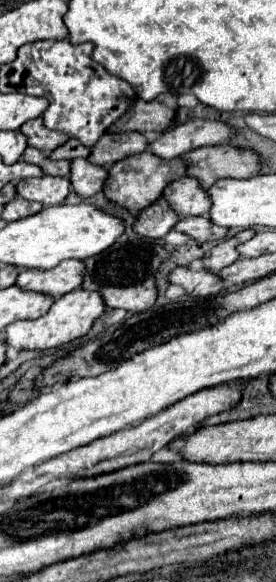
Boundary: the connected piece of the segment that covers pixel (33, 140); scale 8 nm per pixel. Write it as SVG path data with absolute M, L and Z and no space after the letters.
M34 118L34 120L28 120L20 132L24 132L26 140L28 140L28 146L34 146L38 150L42 150L44 154L50 154L54 148L62 146L64 142L70 140L68 134L64 132L52 132L44 126L44 120L42 118Z

